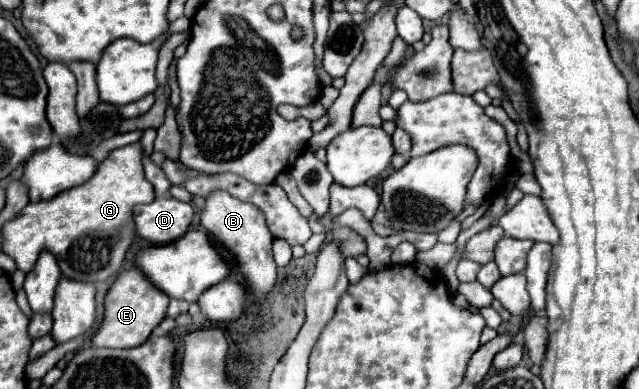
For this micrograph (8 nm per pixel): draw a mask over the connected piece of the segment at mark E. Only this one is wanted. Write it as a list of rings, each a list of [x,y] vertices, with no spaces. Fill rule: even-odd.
[[[130,269],[118,275],[114,285],[110,287],[106,295],[106,315],[102,321],[102,327],[92,337],[94,347],[138,347],[142,345],[152,329],[166,317],[170,297],[164,295],[158,287],[146,279],[146,275],[140,269]]]

